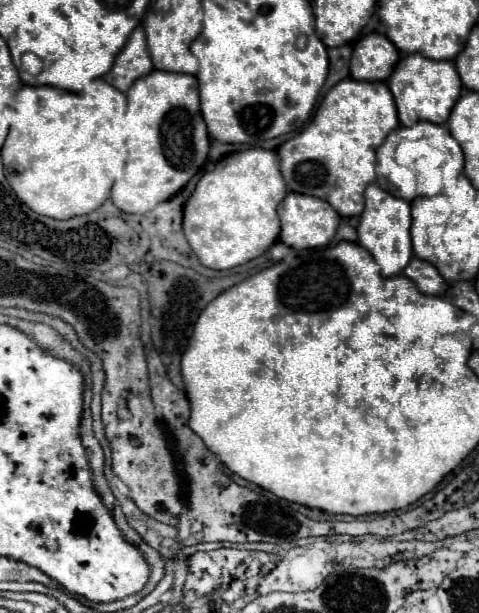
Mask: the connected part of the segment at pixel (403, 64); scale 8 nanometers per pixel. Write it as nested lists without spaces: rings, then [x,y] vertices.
[[[406,54],[400,58],[400,64],[394,68],[388,80],[390,92],[396,100],[398,118],[404,126],[410,127],[419,121],[444,124],[450,116],[454,102],[460,96],[462,84],[456,72],[454,62],[450,60],[428,60],[420,54]]]

